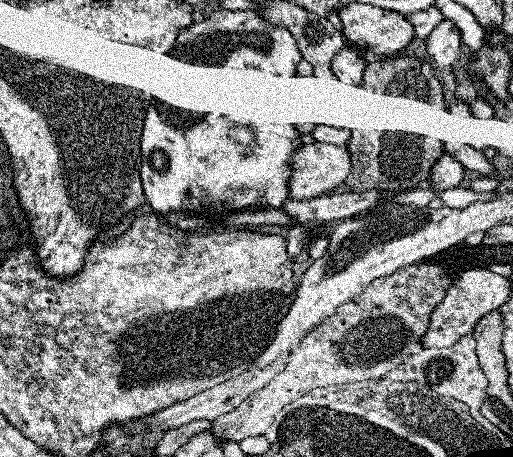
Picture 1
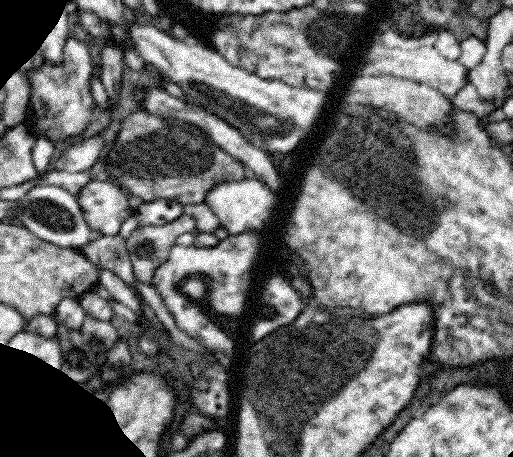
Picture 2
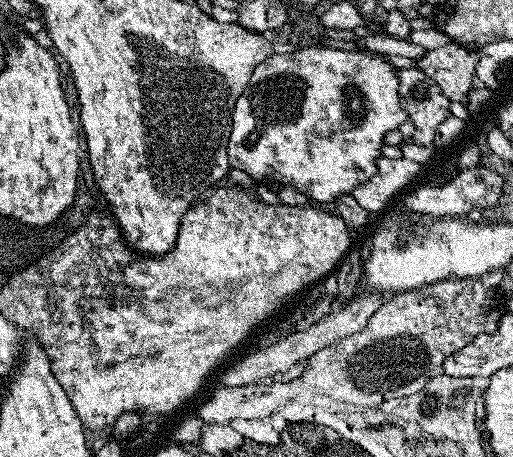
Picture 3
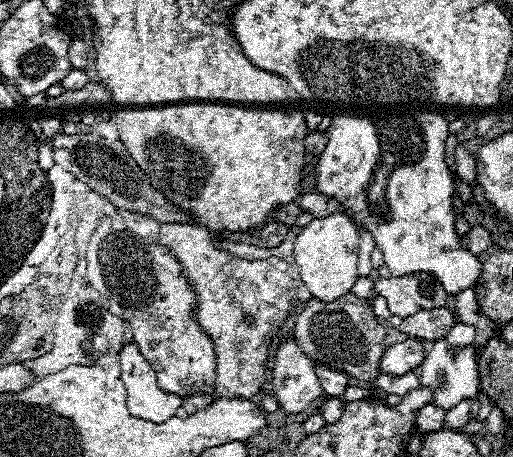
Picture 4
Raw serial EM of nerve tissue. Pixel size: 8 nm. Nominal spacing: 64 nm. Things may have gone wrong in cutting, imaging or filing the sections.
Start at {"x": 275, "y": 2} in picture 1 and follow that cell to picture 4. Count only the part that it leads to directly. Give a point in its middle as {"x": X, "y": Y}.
{"x": 404, "y": 297}

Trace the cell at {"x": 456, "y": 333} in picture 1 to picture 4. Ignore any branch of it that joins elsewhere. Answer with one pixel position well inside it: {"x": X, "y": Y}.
{"x": 145, "y": 400}

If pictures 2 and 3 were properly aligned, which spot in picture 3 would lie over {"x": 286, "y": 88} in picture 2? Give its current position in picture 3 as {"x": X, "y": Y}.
{"x": 411, "y": 290}

